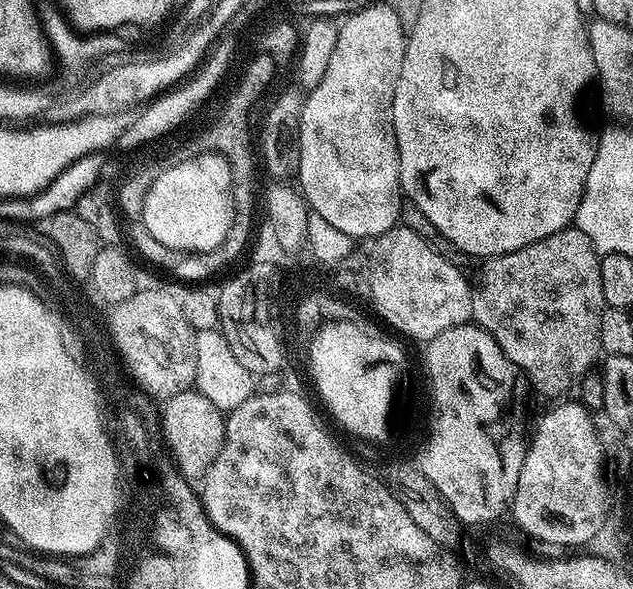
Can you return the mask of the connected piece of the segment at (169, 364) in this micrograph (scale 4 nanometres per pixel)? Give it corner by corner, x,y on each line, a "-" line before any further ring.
163,286
138,289
134,297
126,297
126,301
111,304
106,319
106,327
110,332
111,342
126,368
127,374
135,380
141,391
163,401
174,393
182,393
189,390
196,382
196,336
192,327
186,321
182,313
182,305
179,298
165,293

